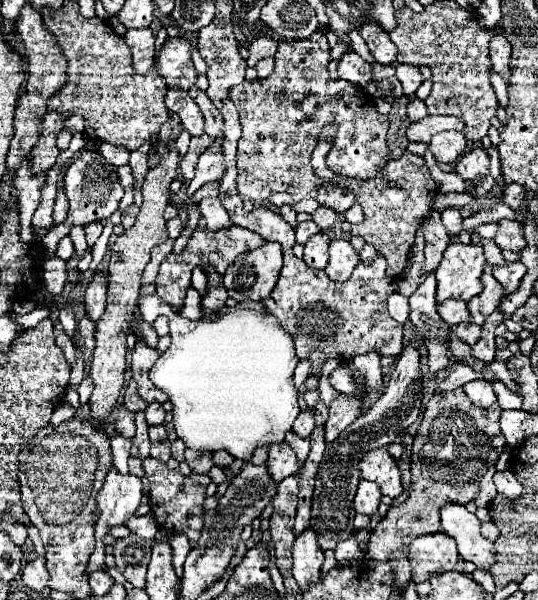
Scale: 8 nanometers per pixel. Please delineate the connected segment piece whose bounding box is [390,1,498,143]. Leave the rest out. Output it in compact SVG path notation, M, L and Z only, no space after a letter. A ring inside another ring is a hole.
M434 1L422 13L412 13L412 9L402 7L396 11L396 23L390 39L398 47L398 63L426 65L432 69L434 85L424 101L428 113L458 117L466 125L466 141L482 141L498 109L498 99L490 85L492 65L488 53L488 43L496 35L496 29L480 29L474 15L458 7L456 1Z

